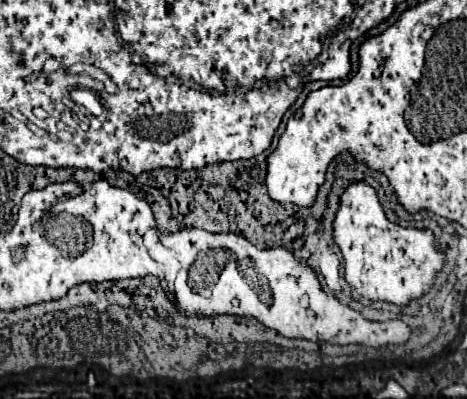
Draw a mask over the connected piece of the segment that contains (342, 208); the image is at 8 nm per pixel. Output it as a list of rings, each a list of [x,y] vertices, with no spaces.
[[[364,180],[350,182],[350,186],[342,192],[332,228],[334,242],[344,256],[344,278],[368,300],[406,306],[434,286],[434,278],[446,260],[446,252],[436,246],[432,230],[406,228],[390,222],[376,190]]]

